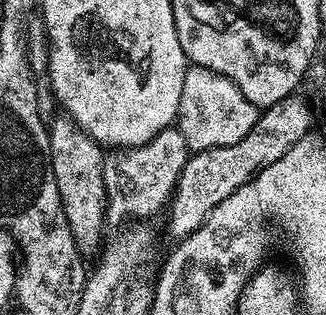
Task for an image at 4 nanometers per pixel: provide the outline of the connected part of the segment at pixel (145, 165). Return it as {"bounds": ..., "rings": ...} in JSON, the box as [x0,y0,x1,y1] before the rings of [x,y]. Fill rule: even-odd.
{"bounds":[104,127,189,215],"rings":[[[167,127],[158,137],[146,145],[120,149],[111,156],[104,168],[104,180],[109,200],[120,199],[120,207],[132,215],[152,215],[167,204],[176,189],[176,182],[189,157],[188,146],[182,133],[175,127]]]}

